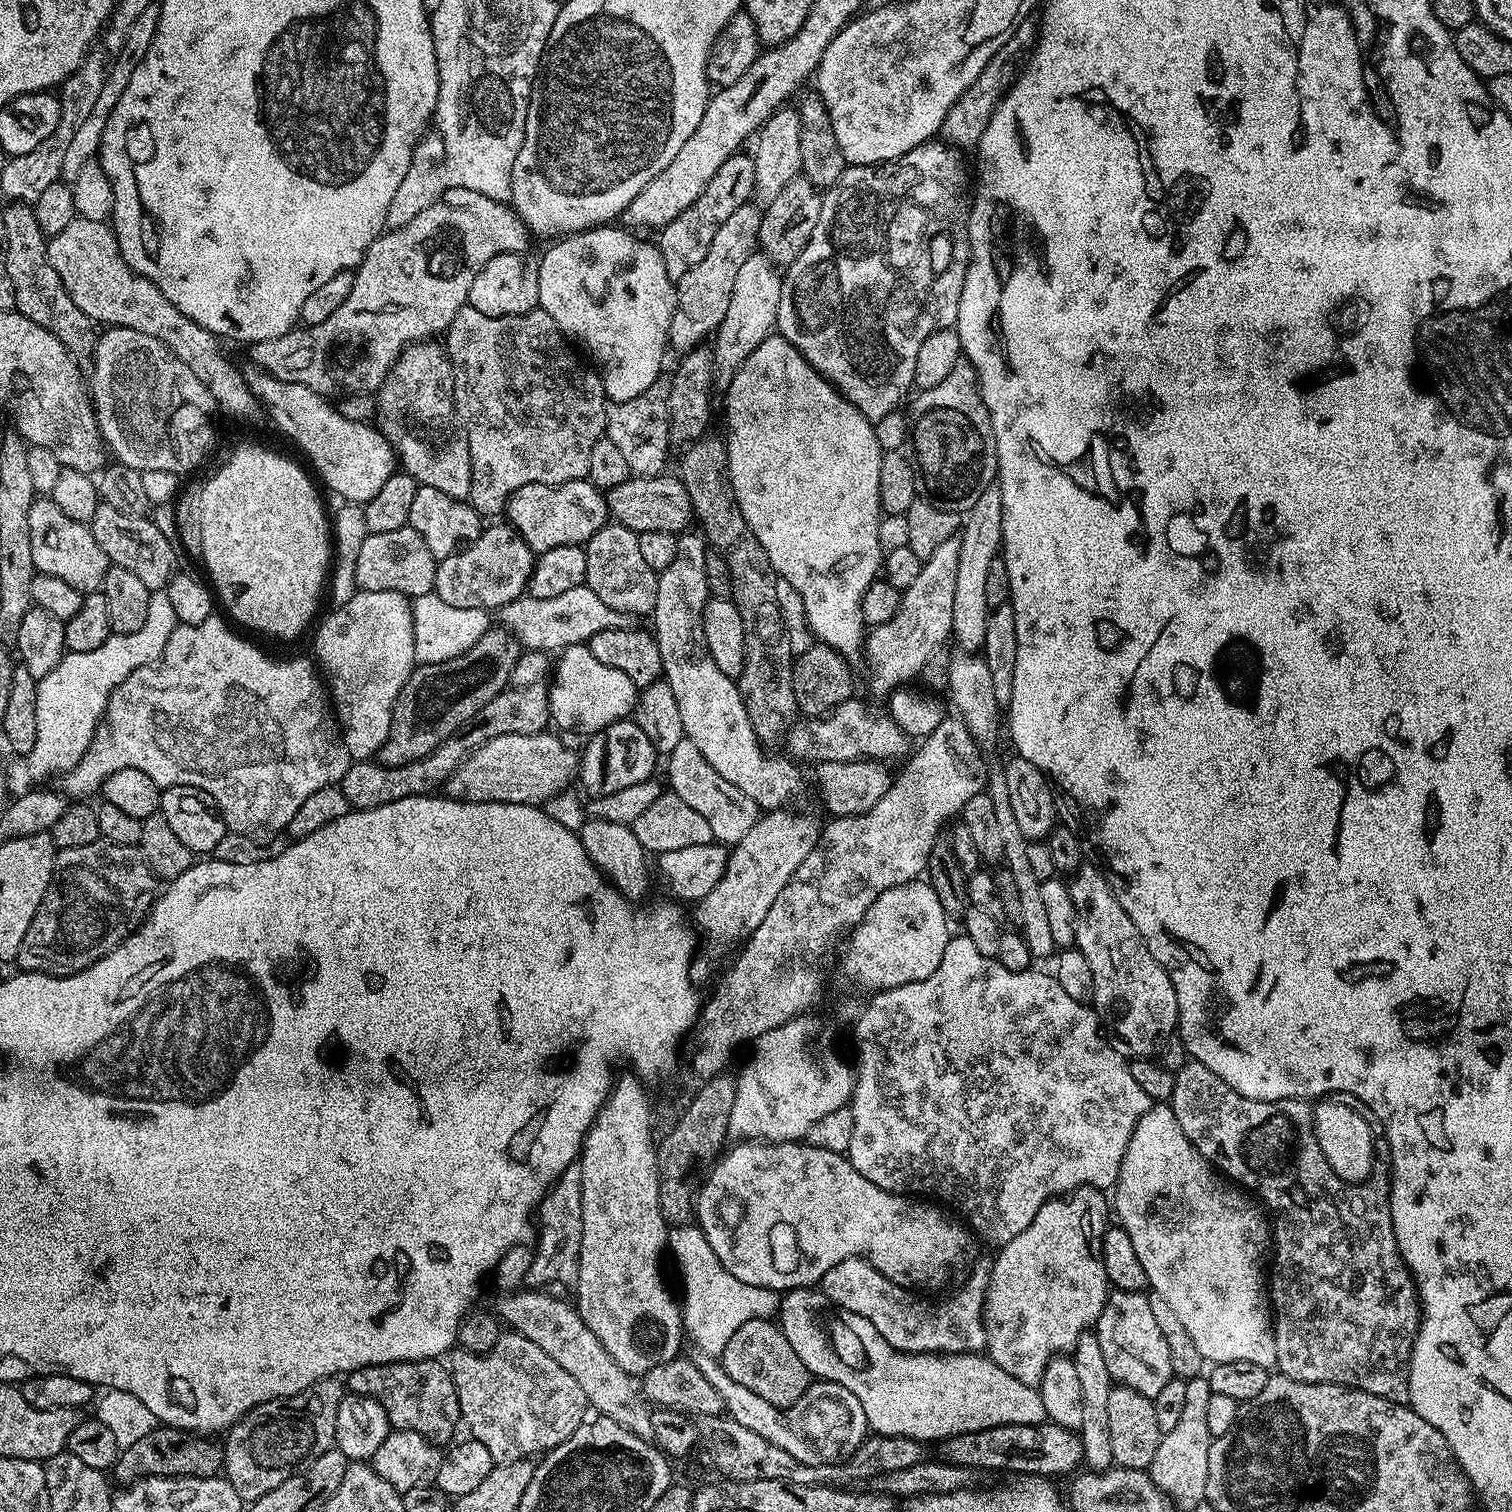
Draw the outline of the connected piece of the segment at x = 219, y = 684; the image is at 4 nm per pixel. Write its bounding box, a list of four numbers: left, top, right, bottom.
[62,614,354,842]

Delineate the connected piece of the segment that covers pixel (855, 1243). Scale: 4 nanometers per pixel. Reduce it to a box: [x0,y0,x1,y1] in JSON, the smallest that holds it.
[694,1142,978,1294]

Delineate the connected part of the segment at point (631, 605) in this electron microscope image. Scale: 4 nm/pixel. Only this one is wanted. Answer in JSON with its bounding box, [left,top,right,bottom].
[584,522,658,618]

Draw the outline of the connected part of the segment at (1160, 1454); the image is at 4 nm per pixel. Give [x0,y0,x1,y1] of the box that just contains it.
[1146,1375,1214,1509]

